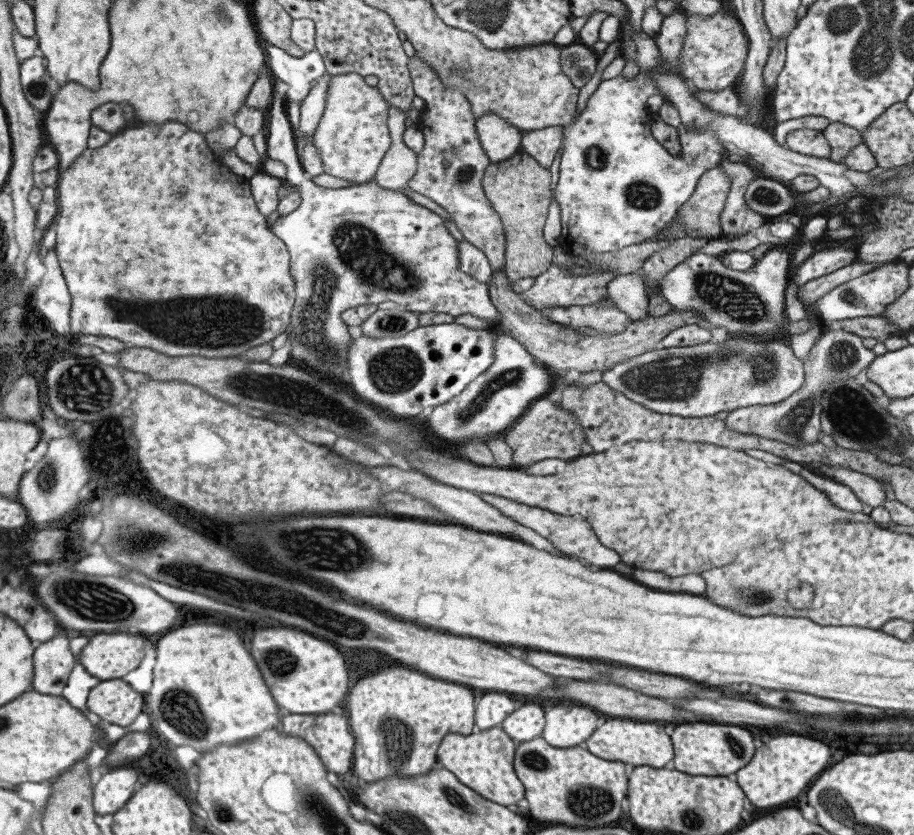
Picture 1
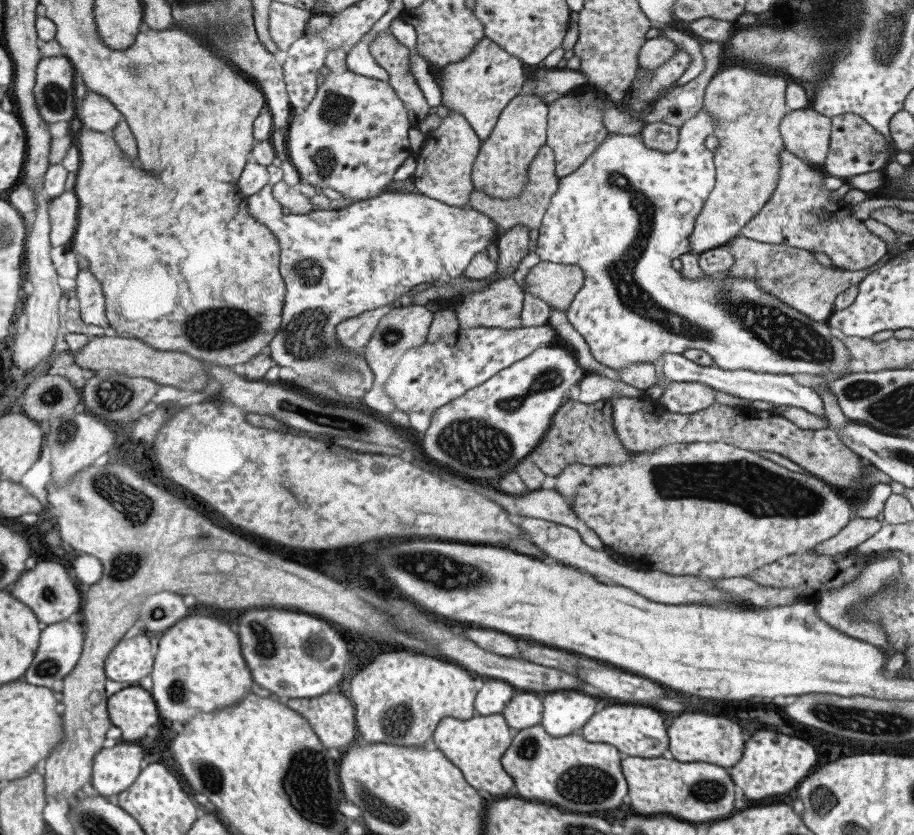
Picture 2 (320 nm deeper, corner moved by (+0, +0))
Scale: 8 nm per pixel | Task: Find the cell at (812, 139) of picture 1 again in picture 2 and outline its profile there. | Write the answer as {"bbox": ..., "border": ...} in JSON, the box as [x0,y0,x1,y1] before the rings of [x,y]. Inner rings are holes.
{"bbox":[780,107,831,167],"border":[[[811,107],[785,113],[780,120],[784,150],[819,167],[825,160],[830,139],[831,119],[815,112]]]}

